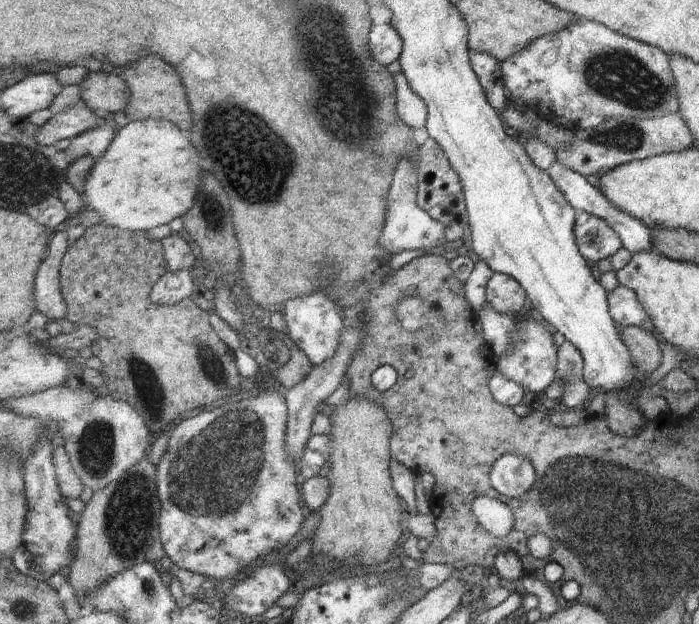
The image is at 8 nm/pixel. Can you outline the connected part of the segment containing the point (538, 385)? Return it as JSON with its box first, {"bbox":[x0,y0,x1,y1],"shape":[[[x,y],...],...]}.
{"bbox":[496,311,559,393],"shape":[[[534,311],[526,312],[526,319],[520,325],[520,330],[515,333],[516,342],[509,353],[499,358],[496,366],[508,379],[522,387],[529,386],[535,392],[544,393],[556,381],[558,371],[559,347],[555,346],[555,342],[553,342],[553,331]]]}

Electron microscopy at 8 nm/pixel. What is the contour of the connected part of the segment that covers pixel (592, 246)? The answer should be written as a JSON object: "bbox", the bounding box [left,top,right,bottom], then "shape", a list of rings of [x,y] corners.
{"bbox":[574,211,623,264],"shape":[[[577,211],[574,233],[581,254],[593,264],[611,257],[623,245],[604,219],[585,211]]]}

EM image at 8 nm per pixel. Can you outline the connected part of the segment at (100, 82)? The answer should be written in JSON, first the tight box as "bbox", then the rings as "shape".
{"bbox":[80,70,131,119],"shape":[[[101,70],[89,72],[80,87],[83,104],[91,110],[105,116],[124,119],[131,92],[121,75]]]}

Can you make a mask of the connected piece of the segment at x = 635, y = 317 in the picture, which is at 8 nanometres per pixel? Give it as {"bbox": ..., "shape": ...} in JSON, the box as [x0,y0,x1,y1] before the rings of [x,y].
{"bbox":[609,285,651,332],"shape":[[[617,285],[609,291],[609,314],[619,326],[638,326],[651,332],[651,321],[636,294],[626,286]]]}

